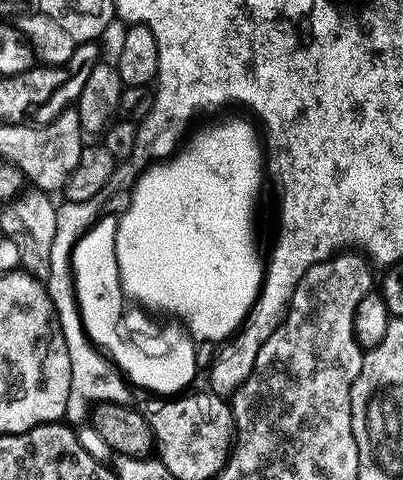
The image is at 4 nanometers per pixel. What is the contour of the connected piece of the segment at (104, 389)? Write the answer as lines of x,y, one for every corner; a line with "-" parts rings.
65,201
57,205
55,240
51,243
51,271
47,278
47,288
49,298
53,300
57,312
57,321
61,324
63,339
67,343
67,355
71,355
71,395
67,395
67,411
64,416
64,420
69,423
84,422
90,416
91,407
100,402
128,406
131,401
129,400
130,386
121,370
89,340
85,325
81,322
81,310
77,307
77,290
73,283
71,264
76,245
75,202

